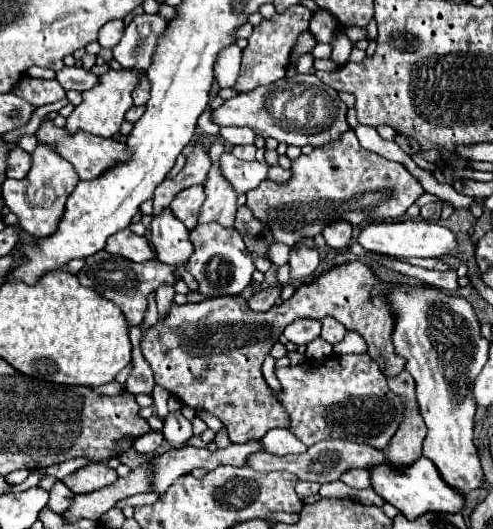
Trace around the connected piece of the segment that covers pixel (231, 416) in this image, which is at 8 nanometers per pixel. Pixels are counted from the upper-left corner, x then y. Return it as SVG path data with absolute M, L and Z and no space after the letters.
M354 260L354 262L346 262L322 272L312 282L300 284L296 292L292 294L292 298L284 300L280 306L272 306L268 312L252 312L242 296L208 298L204 302L184 304L184 306L174 304L170 316L166 316L162 322L152 326L144 334L142 354L150 362L156 384L166 388L174 396L178 396L182 404L192 408L204 408L212 412L216 418L220 418L226 424L228 436L232 442L260 440L268 430L288 428L288 422L290 422L278 396L274 396L274 392L270 390L270 386L266 384L262 376L262 362L270 354L272 346L278 342L278 336L282 334L282 330L298 318L322 320L326 316L332 316L340 324L344 324L350 332L356 332L366 340L368 356L382 366L382 374L386 378L394 378L404 370L406 362L404 358L396 354L392 344L394 314L388 302L388 292L390 292L388 288L392 286L380 280L370 266L366 266L362 260Z

